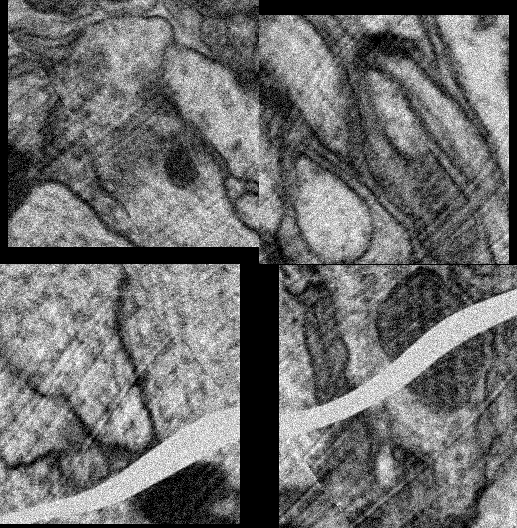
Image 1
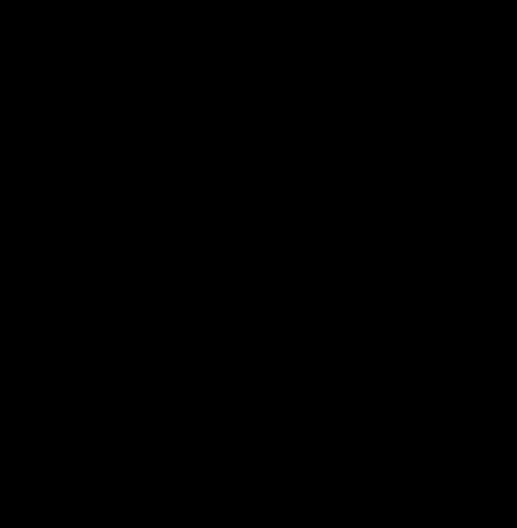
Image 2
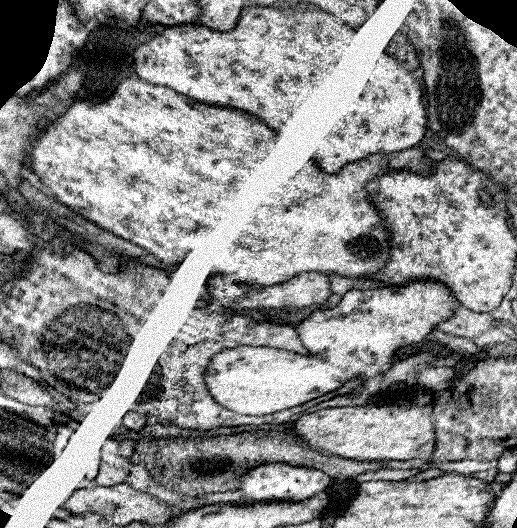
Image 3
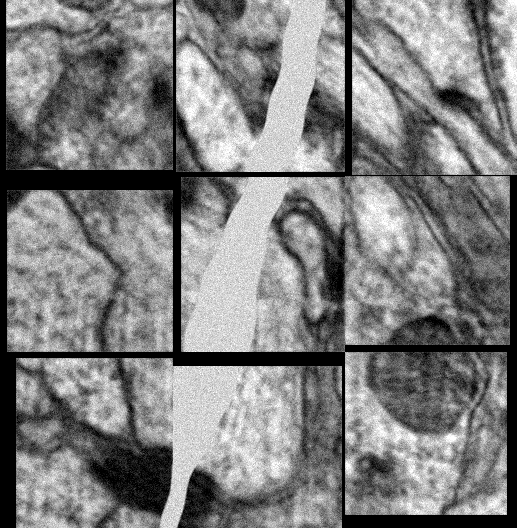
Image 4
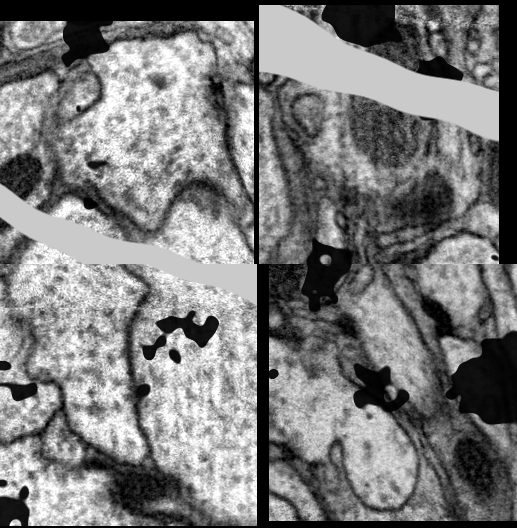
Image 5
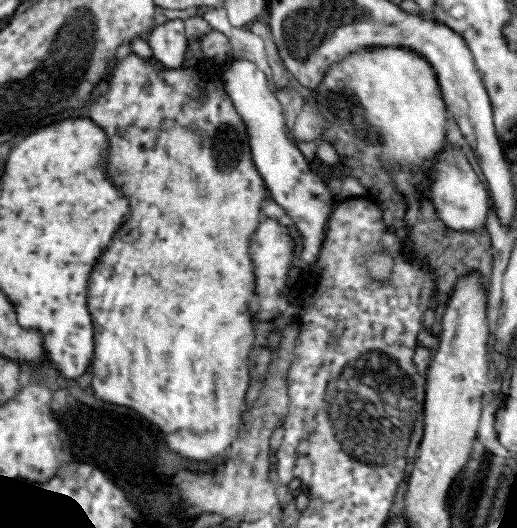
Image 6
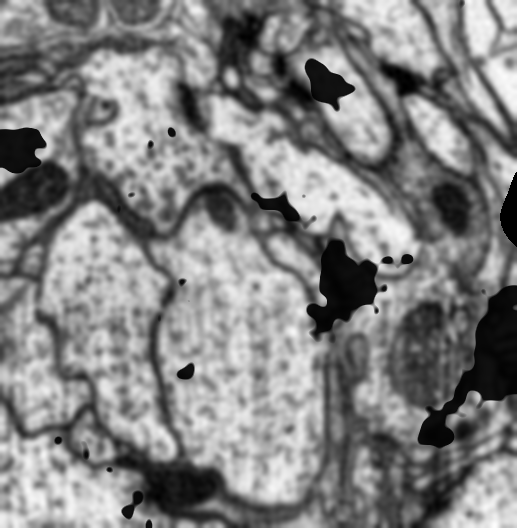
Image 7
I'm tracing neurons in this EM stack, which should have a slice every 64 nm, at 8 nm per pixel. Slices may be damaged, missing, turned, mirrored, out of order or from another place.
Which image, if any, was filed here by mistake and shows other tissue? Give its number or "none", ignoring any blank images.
none

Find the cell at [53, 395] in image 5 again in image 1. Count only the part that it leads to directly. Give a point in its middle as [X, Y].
[19, 424]

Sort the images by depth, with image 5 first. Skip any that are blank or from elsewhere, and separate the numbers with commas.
5, 7, 3, 1, 4, 6

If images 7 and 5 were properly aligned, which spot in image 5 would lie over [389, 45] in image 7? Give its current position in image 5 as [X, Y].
[433, 281]

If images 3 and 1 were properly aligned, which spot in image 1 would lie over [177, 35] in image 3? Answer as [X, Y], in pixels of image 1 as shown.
[99, 429]

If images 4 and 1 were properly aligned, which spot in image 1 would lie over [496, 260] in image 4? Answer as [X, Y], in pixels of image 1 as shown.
[452, 217]

